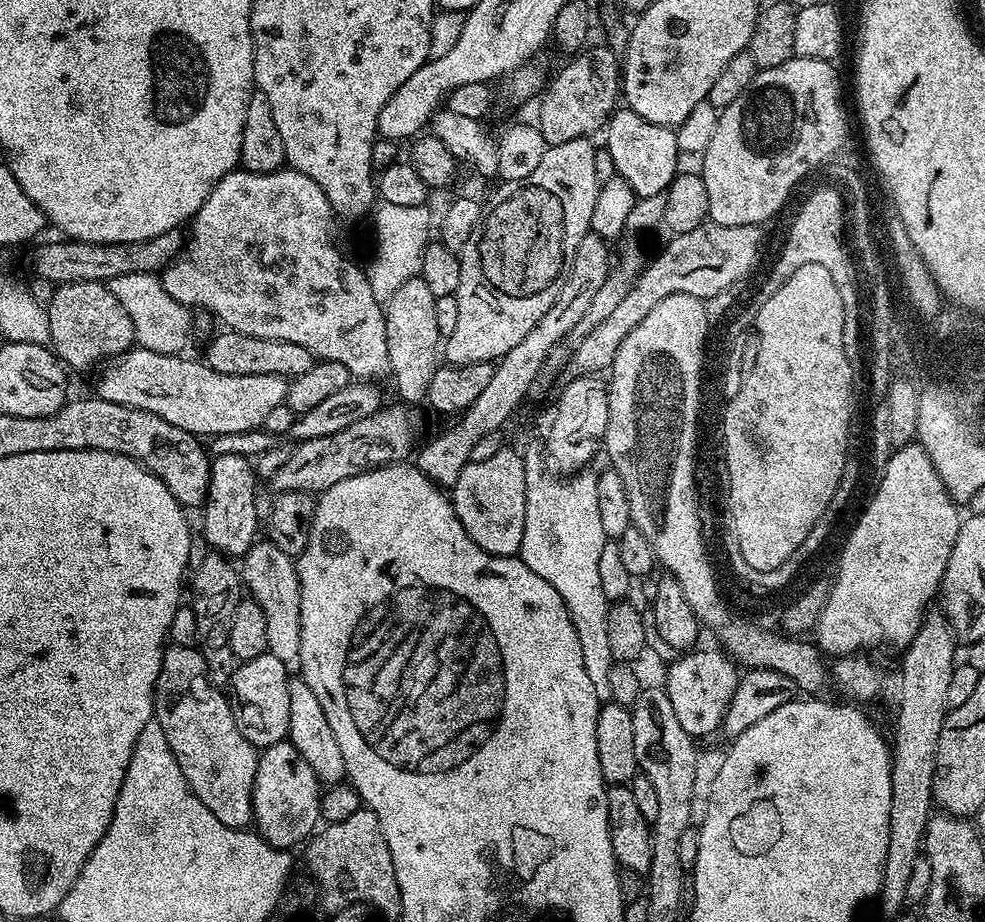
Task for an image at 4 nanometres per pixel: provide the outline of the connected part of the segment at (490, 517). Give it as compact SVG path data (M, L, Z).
M500 448L497 454L483 462L469 461L450 496L463 528L480 549L492 556L517 555L527 524L524 459L518 450L510 448Z

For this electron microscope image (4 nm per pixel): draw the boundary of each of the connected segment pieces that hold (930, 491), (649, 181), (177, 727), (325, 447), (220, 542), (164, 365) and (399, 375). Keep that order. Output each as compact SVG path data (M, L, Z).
M913 442L893 451L886 474L877 487L880 493L876 495L876 504L868 508L868 514L862 517L862 523L851 536L852 544L848 544L842 557L840 581L832 595L824 598L824 609L814 629L814 640L821 653L829 652L832 658L860 654L883 644L893 644L897 650L907 648L914 634L918 634L925 612L929 611L928 603L935 601L941 591L943 574L958 538L961 509L944 489L942 478L938 478L920 443Z
M624 106L609 116L607 132L606 147L614 160L616 175L630 182L630 190L634 190L636 197L662 195L667 192L670 182L681 167L679 164L682 153L676 141L675 131L666 124L646 122L642 114L634 114Z
M165 647L154 693L154 718L166 733L188 788L222 822L241 830L253 823L252 787L260 761L258 750L238 730L229 697L207 678L199 647Z
M381 407L379 412L370 414L370 418L362 418L362 422L354 422L354 426L338 430L338 434L322 434L322 438L299 441L293 447L290 458L279 468L278 474L272 476L271 491L319 494L330 490L330 486L337 482L354 478L370 468L383 468L385 464L407 461L417 447L416 435L420 432L420 424L411 407L399 407Z
M222 454L212 456L210 460L210 482L208 483L208 493L202 505L204 512L204 540L209 544L209 549L215 550L223 557L242 558L252 549L252 545L258 539L256 527L261 527L262 516L256 513L256 484L258 477L253 461L242 454Z
M133 346L123 352L115 360L103 365L104 373L96 384L95 395L106 402L118 402L122 406L130 406L138 410L146 410L150 414L158 414L158 418L166 418L170 426L178 426L178 430L186 430L201 438L211 438L222 434L242 434L263 429L266 417L274 411L274 406L284 403L288 393L288 380L274 374L218 374L206 362L200 364L196 360L187 360L187 355L171 356L170 354L154 354L154 350L146 350Z
M420 276L398 286L390 299L384 304L384 325L387 336L387 358L396 390L405 405L417 406L428 397L430 379L440 367L442 337L435 321L436 296L428 289Z

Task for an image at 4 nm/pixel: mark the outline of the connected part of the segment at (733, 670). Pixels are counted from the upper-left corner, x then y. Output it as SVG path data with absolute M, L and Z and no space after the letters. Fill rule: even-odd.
M688 650L673 659L667 665L668 677L662 681L664 693L670 698L670 706L674 706L674 714L682 730L694 738L708 736L723 725L724 715L741 677L738 665L731 656L720 650L700 651Z

